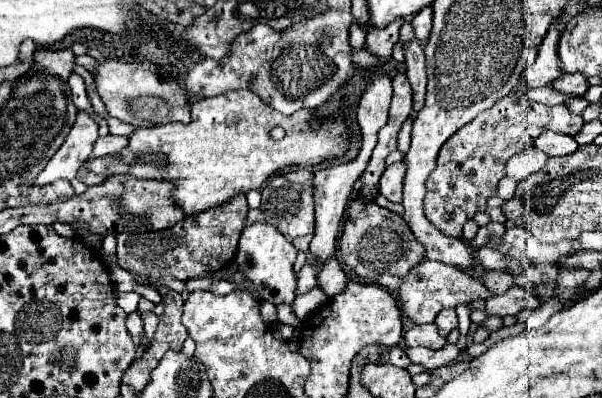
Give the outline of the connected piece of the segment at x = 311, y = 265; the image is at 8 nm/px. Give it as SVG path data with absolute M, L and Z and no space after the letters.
M307 258L307 264L297 274L297 294L307 292L317 286L317 272L319 272L319 266L315 264L315 260Z

